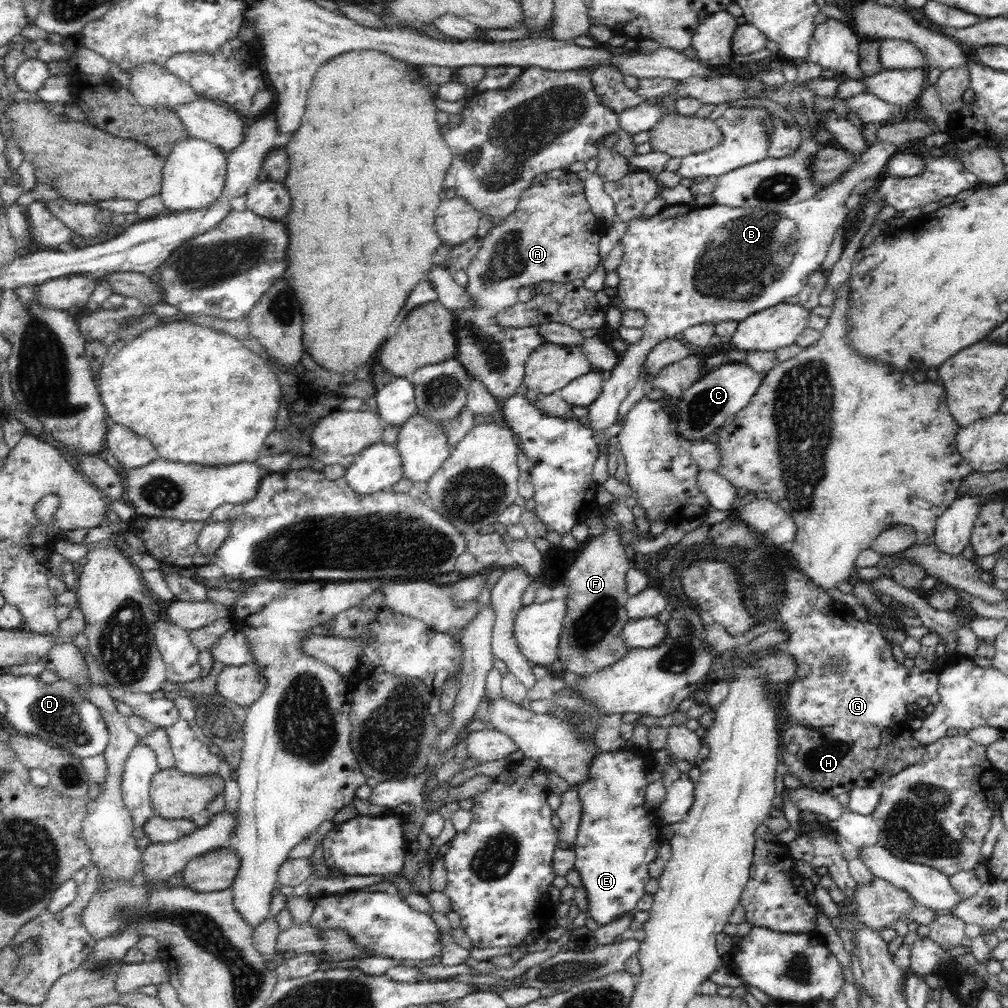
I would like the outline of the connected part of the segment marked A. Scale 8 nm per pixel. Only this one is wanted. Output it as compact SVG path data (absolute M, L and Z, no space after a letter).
M565 172L560 178L548 178L542 182L535 182L521 192L520 202L516 210L512 211L506 218L496 220L496 224L488 231L483 238L476 256L467 270L468 284L466 291L470 299L474 301L474 308L456 310L456 339L458 348L454 355L464 368L477 381L480 381L494 395L496 402L503 405L503 402L510 397L518 395L518 386L522 384L525 375L525 362L529 354L536 350L537 346L546 343L542 338L536 325L524 326L522 328L502 328L494 320L496 313L505 311L512 304L519 302L518 290L526 286L535 286L544 280L552 282L572 282L578 278L590 276L598 264L598 242L604 234L604 226L596 220L586 193L584 184L578 180L578 176L572 176L572 172Z

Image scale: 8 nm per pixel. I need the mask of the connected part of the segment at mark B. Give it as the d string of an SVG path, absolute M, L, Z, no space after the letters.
M876 140L834 182L820 187L811 197L796 204L771 203L756 208L732 208L716 204L704 208L692 204L674 204L654 216L628 219L627 230L621 239L623 254L615 270L620 278L616 300L622 300L628 309L642 311L646 315L646 322L641 328L641 339L622 352L610 378L604 381L598 398L587 406L587 419L593 432L604 432L618 420L618 407L634 388L640 367L656 343L668 337L679 337L687 328L699 324L744 320L798 294L808 274L821 269L834 233L843 226L848 214L846 200L852 196L856 185L867 178L875 179L898 152L898 147L896 142Z

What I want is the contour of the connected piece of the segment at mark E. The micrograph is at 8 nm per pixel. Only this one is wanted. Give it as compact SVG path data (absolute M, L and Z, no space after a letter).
M628 749L612 752L601 752L592 758L588 770L588 778L583 786L578 788L582 805L582 818L576 834L575 862L573 868L581 876L581 884L588 897L588 916L592 917L599 926L604 926L631 914L636 909L637 902L647 893L646 884L651 876L648 866L656 860L661 847L661 835L658 835L659 825L654 824L654 816L650 817L645 809L645 792L648 786L646 770L640 766L641 754L634 754Z

